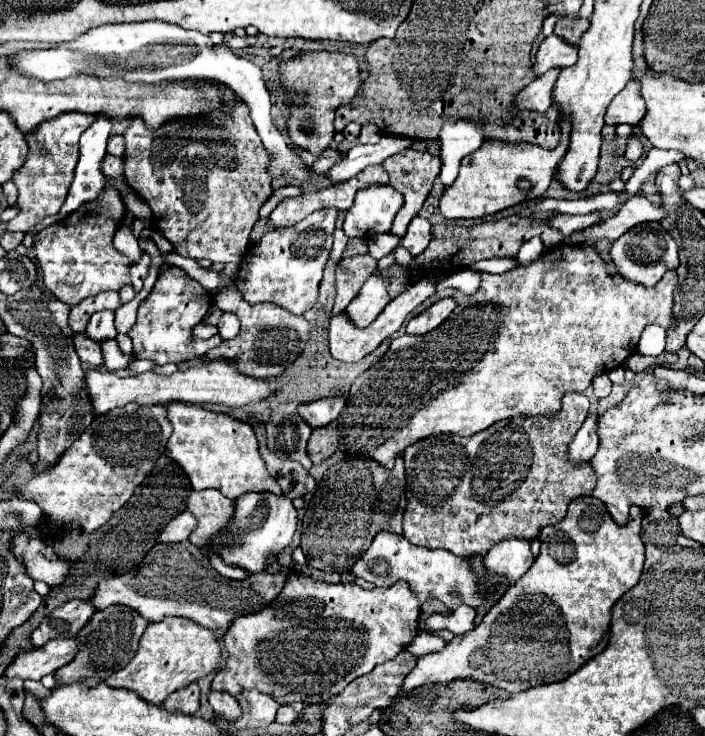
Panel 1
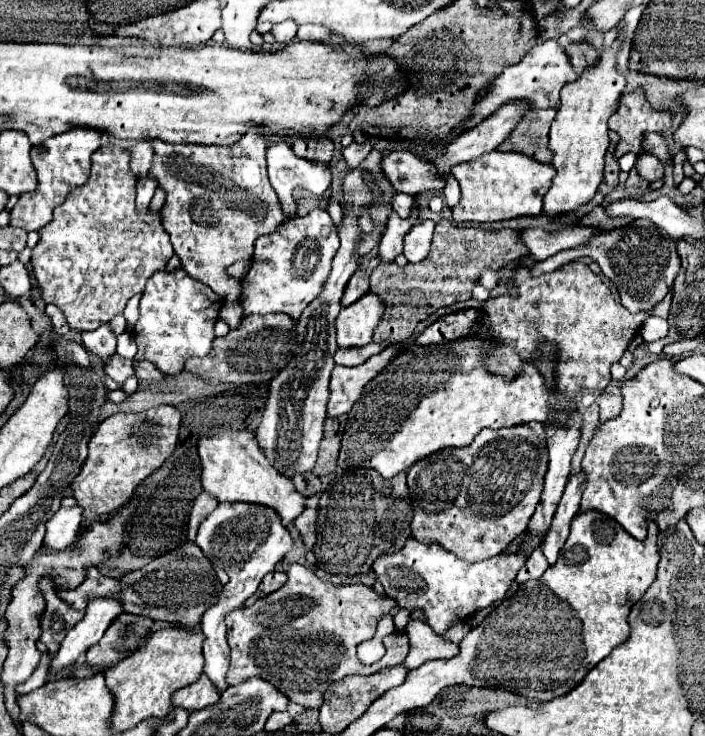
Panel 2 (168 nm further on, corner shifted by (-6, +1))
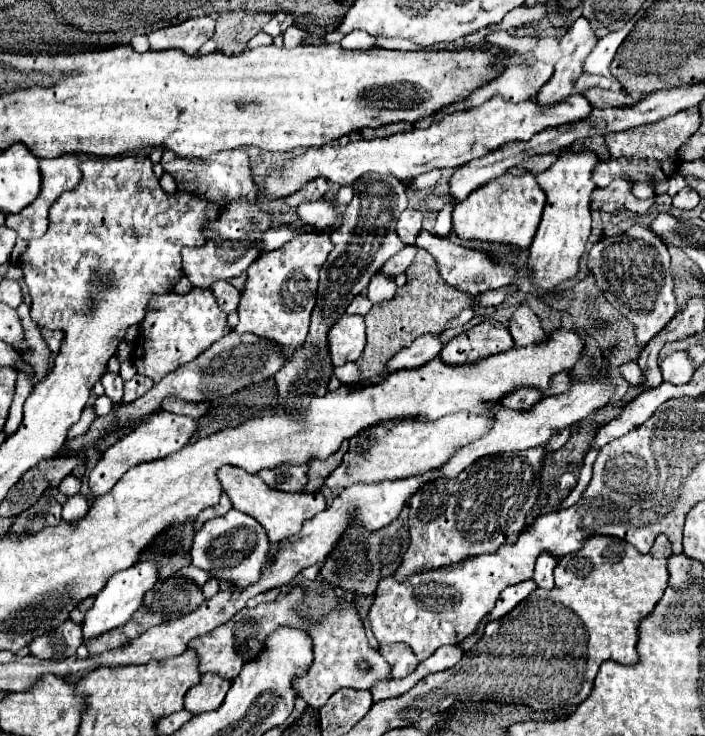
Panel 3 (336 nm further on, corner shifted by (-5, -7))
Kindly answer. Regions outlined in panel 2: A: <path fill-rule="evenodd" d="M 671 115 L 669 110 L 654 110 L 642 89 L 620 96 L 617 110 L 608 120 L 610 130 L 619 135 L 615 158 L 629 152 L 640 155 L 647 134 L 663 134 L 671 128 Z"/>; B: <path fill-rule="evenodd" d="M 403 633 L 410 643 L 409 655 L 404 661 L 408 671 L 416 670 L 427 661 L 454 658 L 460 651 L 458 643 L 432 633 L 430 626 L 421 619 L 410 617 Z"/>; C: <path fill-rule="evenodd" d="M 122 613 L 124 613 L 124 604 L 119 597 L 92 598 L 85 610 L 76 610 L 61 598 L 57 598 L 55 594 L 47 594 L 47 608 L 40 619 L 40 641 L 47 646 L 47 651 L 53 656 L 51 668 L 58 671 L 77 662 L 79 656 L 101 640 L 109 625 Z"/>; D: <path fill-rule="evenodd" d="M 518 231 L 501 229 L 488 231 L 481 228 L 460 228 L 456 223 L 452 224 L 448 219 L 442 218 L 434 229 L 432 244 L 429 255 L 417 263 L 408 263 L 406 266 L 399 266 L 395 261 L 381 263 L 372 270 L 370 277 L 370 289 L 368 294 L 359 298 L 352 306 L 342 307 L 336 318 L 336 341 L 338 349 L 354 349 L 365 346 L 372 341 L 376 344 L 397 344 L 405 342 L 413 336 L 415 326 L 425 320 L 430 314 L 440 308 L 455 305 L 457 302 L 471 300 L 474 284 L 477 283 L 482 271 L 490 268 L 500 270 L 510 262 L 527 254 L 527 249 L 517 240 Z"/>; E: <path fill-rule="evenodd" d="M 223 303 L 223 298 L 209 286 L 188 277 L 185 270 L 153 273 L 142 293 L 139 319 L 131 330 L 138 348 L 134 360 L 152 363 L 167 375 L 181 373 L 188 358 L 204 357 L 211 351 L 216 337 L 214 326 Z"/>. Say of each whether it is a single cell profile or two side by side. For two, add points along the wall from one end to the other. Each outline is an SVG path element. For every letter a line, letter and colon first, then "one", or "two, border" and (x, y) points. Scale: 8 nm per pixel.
A: one
B: one
C: two, border (85, 610), (82, 617), (64, 636), (58, 649), (52, 655)
D: two, border (369, 292), (371, 291), (383, 305), (383, 312), (372, 333), (372, 340)
E: one

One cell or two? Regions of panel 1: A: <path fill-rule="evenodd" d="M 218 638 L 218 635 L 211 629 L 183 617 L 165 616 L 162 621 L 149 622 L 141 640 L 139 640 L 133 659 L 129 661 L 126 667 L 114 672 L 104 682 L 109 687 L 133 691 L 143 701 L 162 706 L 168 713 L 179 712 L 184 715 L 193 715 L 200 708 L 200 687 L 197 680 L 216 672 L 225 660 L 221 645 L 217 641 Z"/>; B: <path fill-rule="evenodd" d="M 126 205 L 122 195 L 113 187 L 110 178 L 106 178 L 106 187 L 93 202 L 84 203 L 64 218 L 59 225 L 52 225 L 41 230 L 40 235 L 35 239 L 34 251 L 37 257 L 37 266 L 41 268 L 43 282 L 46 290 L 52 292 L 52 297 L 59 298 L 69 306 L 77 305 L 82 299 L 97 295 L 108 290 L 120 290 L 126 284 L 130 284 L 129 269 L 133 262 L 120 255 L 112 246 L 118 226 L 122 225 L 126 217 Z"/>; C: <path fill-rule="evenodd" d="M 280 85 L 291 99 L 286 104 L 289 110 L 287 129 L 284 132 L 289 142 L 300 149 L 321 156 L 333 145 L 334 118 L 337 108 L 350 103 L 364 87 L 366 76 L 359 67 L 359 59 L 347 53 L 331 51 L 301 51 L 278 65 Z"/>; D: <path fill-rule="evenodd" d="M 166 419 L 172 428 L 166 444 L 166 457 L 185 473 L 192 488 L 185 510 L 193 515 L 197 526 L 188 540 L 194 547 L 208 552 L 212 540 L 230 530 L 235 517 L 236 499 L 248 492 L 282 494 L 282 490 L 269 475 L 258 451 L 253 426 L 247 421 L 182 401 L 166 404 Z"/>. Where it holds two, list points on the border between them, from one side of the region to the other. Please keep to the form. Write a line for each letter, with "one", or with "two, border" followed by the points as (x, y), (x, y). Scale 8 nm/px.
A: two, border (196, 682), (190, 682), (182, 688), (171, 692), (163, 700), (162, 705)
B: one
C: one
D: two, border (192, 490), (211, 487), (235, 499)

